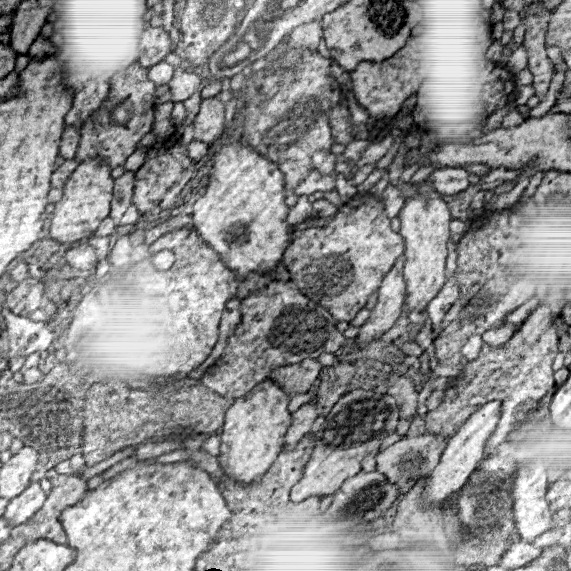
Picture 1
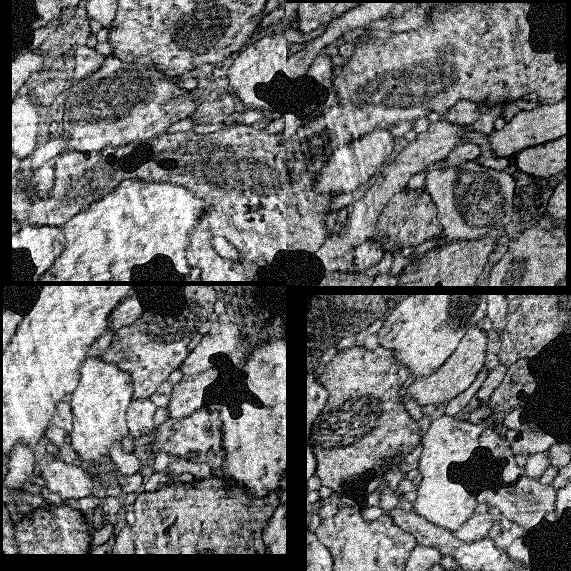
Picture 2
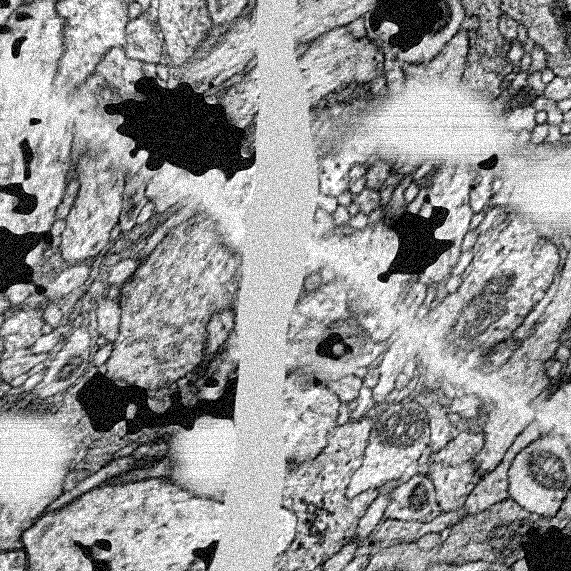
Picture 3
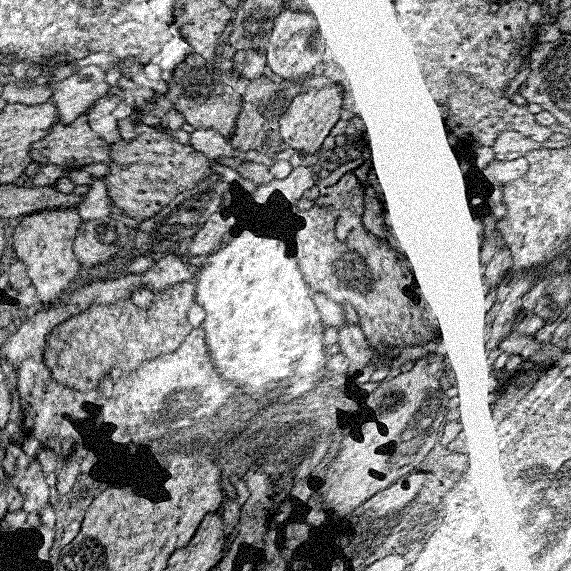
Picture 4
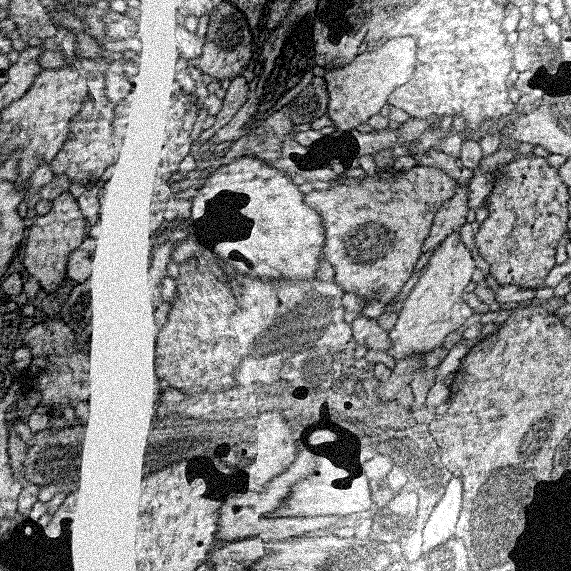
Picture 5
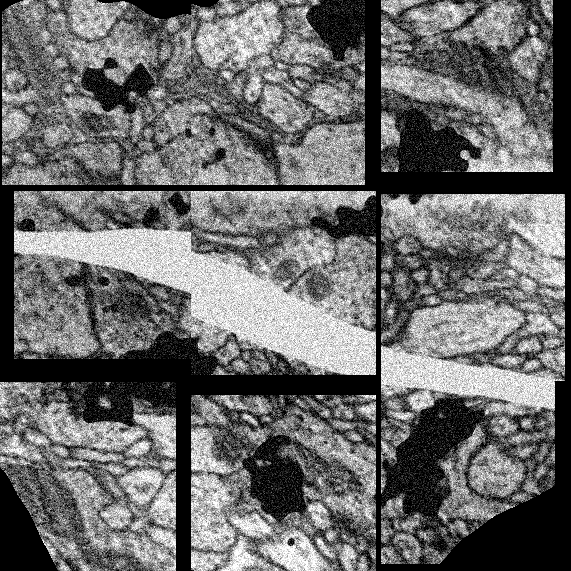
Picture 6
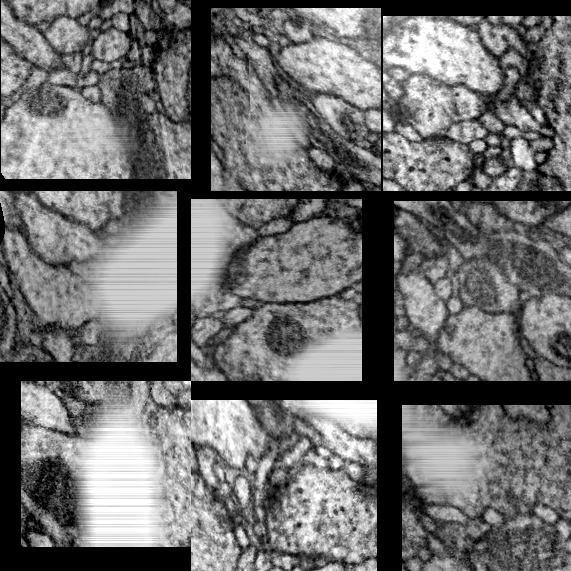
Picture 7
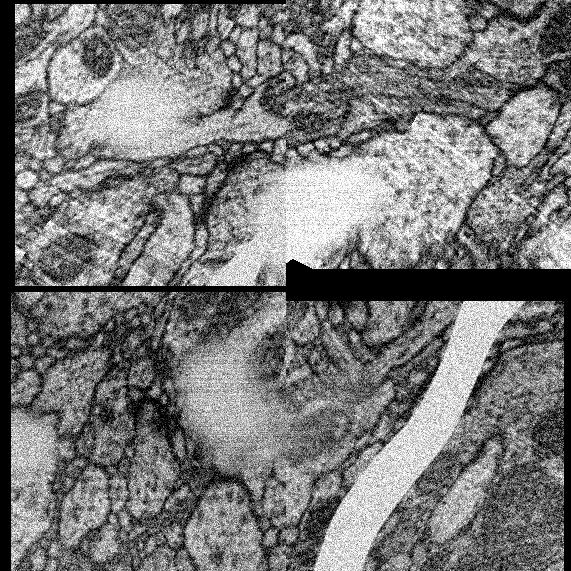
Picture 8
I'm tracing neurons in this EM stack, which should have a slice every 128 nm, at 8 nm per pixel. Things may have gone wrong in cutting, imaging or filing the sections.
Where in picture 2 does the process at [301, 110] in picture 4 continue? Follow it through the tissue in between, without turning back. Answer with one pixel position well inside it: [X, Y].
[457, 375]

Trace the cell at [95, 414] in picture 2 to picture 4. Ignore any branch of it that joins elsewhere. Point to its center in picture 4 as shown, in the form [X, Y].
[43, 241]

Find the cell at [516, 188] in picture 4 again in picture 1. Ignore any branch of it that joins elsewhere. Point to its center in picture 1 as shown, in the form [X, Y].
[500, 260]

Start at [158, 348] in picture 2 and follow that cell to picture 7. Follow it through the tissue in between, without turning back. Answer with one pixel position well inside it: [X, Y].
[432, 108]

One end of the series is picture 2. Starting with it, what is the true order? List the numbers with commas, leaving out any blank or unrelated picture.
2, 6, 3, 1, 8, 5, 7, 4

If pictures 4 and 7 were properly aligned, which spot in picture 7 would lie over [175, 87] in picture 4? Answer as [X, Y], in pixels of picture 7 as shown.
[514, 176]

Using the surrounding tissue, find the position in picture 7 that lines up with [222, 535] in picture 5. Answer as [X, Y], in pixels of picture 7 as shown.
[35, 214]

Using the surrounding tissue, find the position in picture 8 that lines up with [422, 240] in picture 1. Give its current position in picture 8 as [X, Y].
[169, 206]

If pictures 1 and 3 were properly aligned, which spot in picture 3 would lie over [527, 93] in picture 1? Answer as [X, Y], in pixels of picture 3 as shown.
[554, 106]

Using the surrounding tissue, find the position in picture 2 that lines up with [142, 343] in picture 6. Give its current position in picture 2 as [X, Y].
[243, 168]

